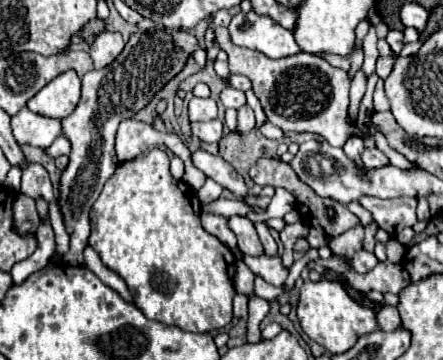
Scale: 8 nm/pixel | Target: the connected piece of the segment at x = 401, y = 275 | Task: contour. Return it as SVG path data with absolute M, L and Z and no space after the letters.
M333 254L331 258L318 258L317 263L329 270L335 270L347 278L347 282L357 288L359 292L369 292L369 290L381 290L381 292L399 292L405 288L411 280L405 268L401 264L377 264L371 272L367 274L357 274L349 264L343 262L341 256Z

